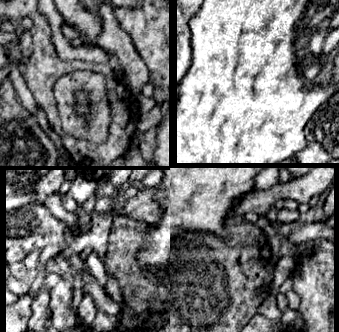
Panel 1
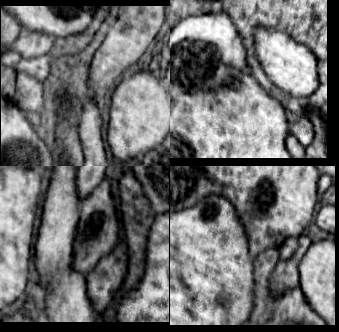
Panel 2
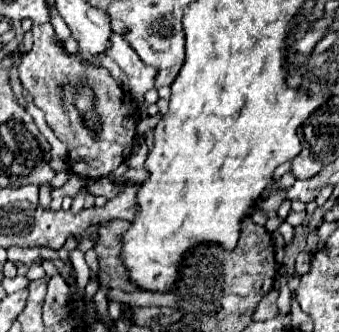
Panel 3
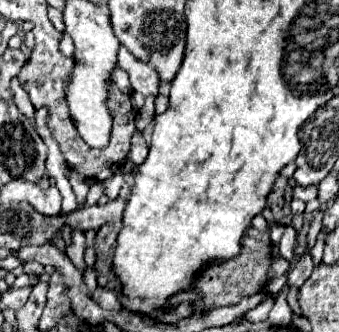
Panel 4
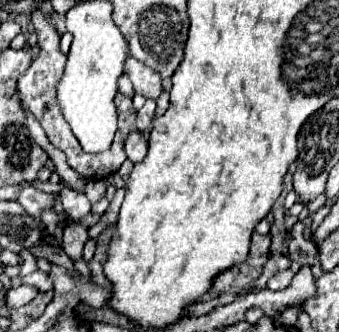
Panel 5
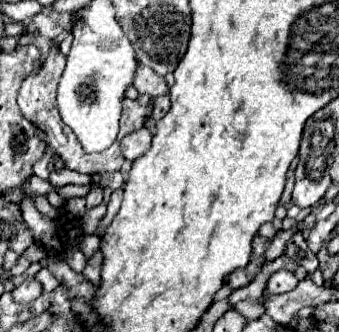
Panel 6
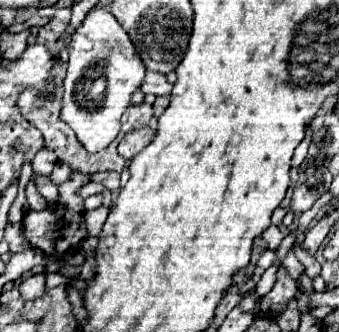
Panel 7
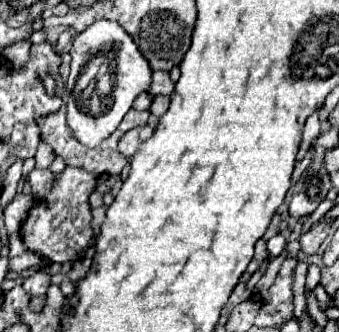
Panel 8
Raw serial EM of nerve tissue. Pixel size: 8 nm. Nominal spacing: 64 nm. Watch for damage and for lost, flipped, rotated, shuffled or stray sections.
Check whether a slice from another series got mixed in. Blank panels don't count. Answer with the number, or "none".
2

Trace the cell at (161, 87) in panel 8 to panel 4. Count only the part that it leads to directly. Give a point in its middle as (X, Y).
(145, 80)

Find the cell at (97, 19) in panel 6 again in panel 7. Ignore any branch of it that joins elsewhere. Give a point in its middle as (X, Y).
(100, 44)

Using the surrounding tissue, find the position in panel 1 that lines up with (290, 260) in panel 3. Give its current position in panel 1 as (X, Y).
(285, 261)

